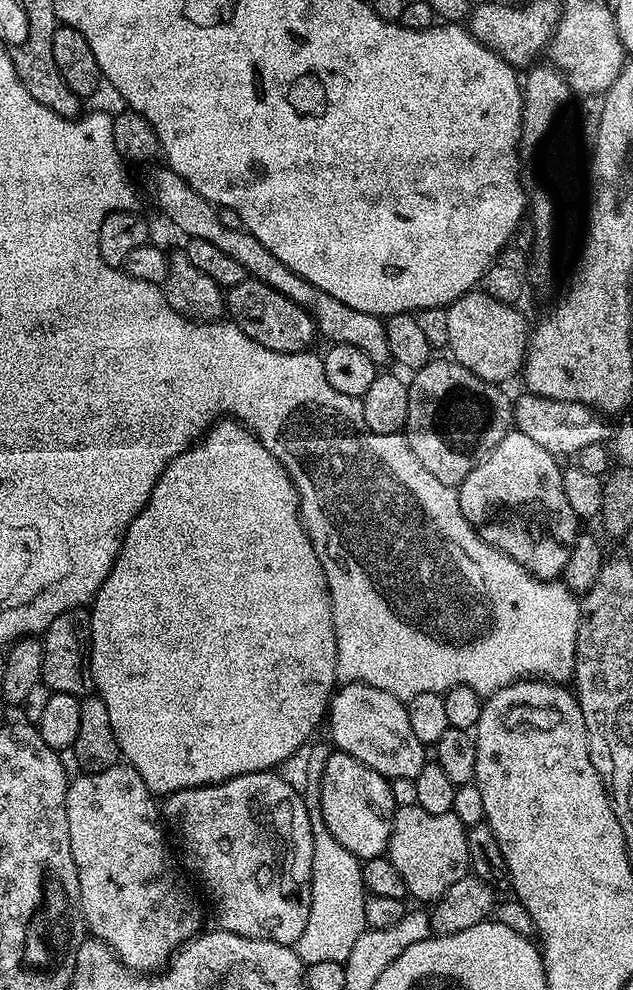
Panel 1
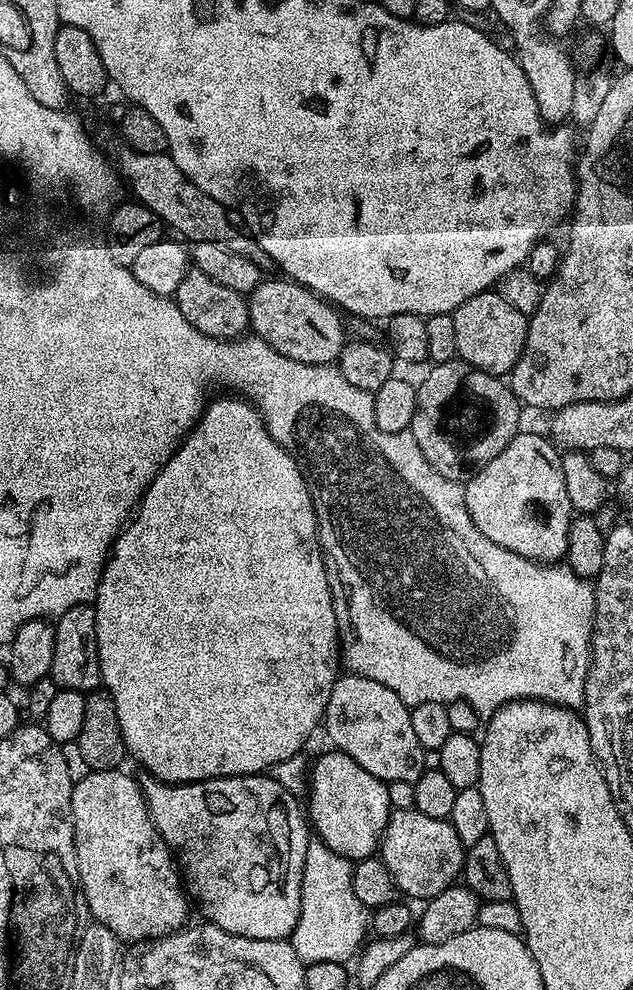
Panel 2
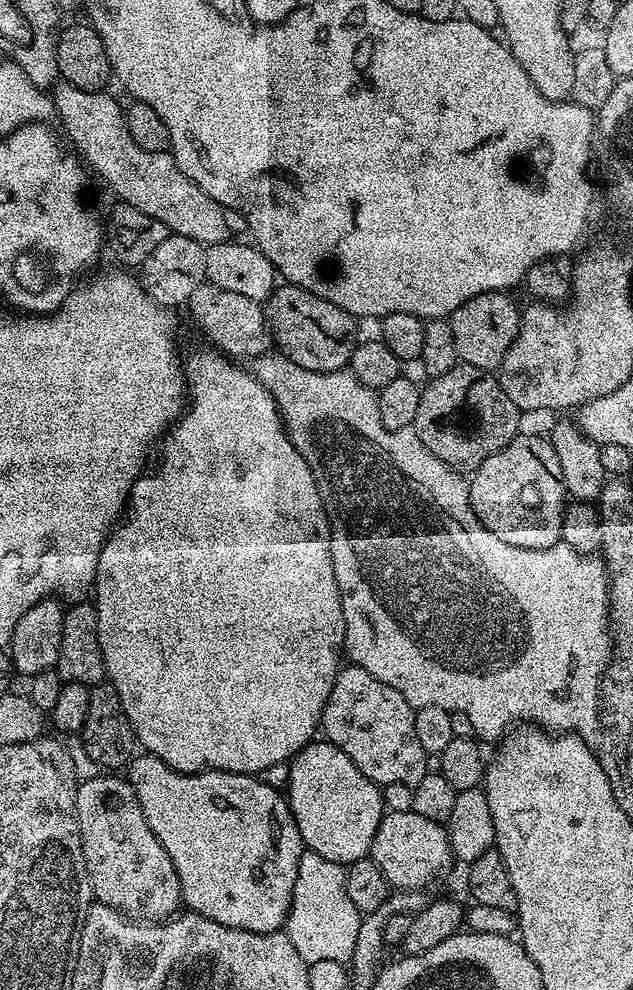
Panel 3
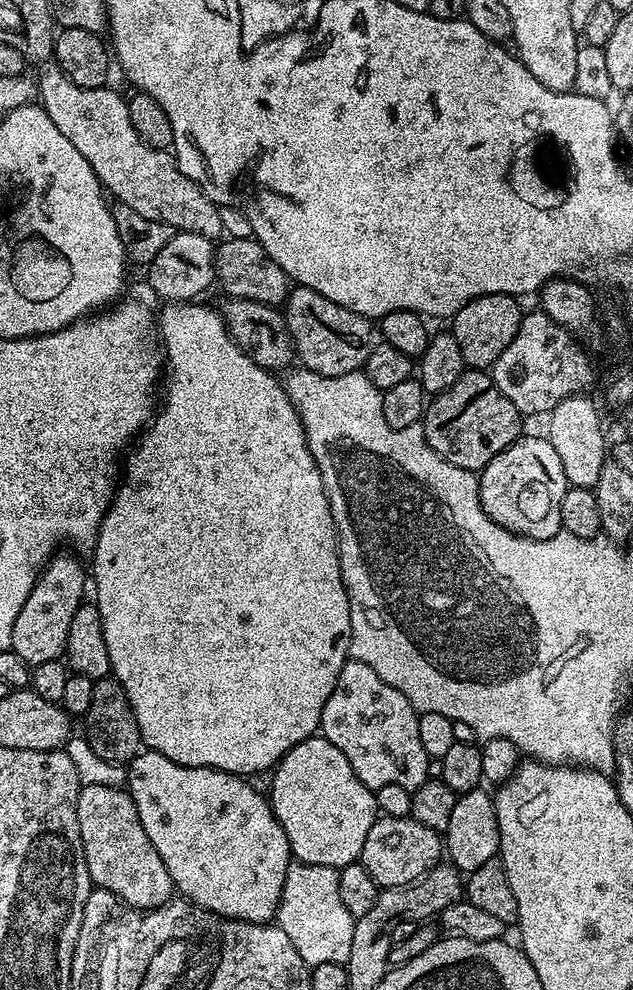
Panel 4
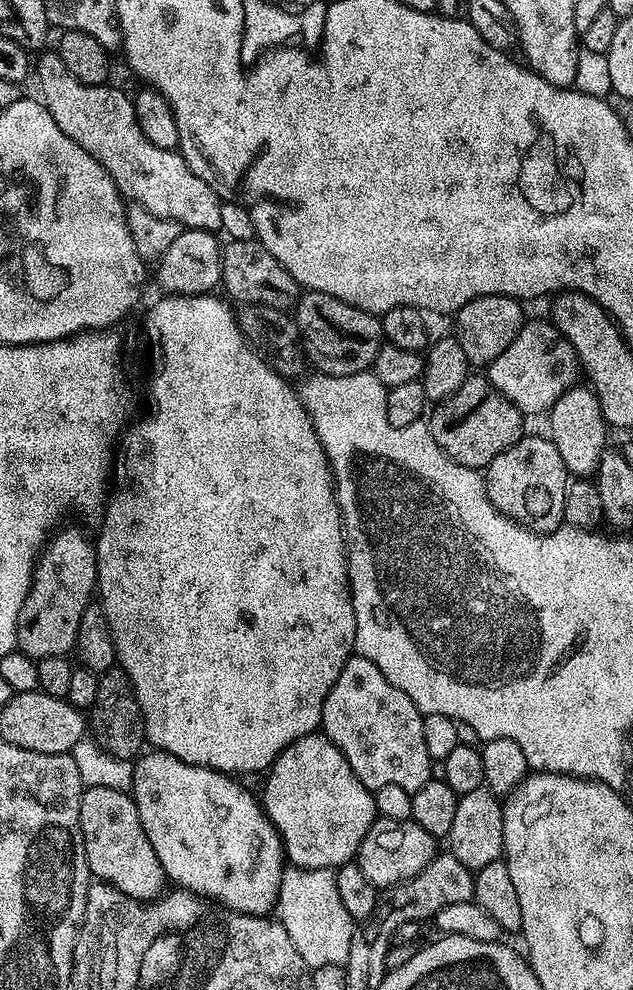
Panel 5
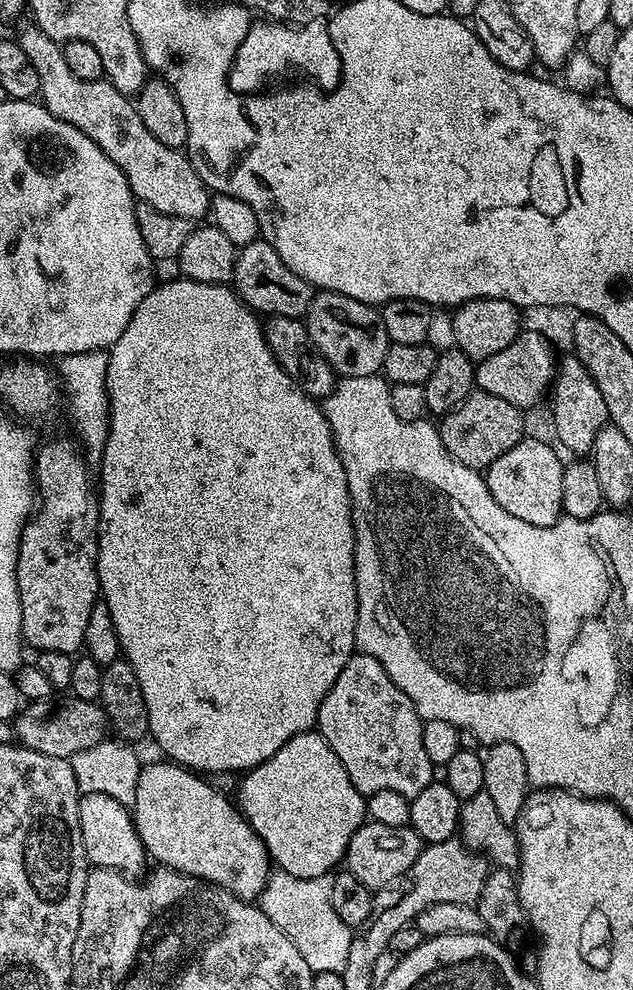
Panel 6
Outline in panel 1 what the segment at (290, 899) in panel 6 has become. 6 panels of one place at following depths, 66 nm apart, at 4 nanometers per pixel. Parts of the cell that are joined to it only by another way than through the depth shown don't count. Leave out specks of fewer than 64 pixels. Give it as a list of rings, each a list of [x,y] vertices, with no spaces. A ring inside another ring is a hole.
[[[316,748],[308,756],[308,785],[302,788],[304,805],[308,808],[310,830],[314,842],[312,881],[310,882],[310,918],[306,918],[306,930],[294,946],[298,958],[305,966],[314,962],[338,962],[343,964],[354,942],[366,931],[365,890],[362,882],[362,862],[326,826],[320,805],[320,779],[326,770],[329,749]]]

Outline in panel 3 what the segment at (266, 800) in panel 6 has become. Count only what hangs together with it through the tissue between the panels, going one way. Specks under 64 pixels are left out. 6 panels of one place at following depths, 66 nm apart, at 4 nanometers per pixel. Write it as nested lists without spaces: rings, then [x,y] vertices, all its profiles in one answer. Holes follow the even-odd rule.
[[[324,738],[313,739],[312,743],[305,746],[298,755],[293,756],[286,771],[288,771],[286,799],[298,828],[301,845],[309,852],[322,854],[324,860],[345,866],[365,859],[372,851],[374,834],[386,811],[381,785],[366,778],[366,774],[362,774],[362,770],[358,770],[358,766],[354,766],[354,762],[350,762],[350,758],[342,754],[342,750],[338,750],[338,746],[329,744]]]

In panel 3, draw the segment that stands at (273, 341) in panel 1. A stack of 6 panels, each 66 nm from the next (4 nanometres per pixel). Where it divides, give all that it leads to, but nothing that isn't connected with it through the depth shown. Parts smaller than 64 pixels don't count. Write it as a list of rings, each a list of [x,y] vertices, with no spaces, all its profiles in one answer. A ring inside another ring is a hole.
[[[287,282],[272,289],[272,295],[263,307],[275,347],[290,362],[311,372],[339,372],[349,367],[358,343],[357,321],[349,312]]]

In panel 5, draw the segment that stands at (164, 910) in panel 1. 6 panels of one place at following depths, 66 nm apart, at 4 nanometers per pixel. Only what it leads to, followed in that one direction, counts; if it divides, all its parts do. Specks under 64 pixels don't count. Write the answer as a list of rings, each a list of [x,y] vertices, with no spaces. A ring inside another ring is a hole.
[[[110,786],[85,787],[80,795],[80,829],[84,835],[88,871],[97,881],[112,884],[130,899],[141,902],[151,902],[165,891],[166,877],[158,862],[158,854],[154,854],[154,846],[150,846],[150,838],[146,838],[142,830],[136,804],[127,791],[111,789]]]

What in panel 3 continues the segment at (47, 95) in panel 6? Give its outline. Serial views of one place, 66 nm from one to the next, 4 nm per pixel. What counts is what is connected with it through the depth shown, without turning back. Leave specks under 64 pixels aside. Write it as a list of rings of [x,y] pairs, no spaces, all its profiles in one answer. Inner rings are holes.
[[[60,82],[51,89],[52,107],[55,119],[60,119],[68,140],[84,155],[84,160],[112,187],[117,201],[158,218],[167,226],[173,236],[190,238],[201,246],[221,244],[229,239],[226,222],[229,213],[206,190],[200,188],[197,181],[186,178],[176,165],[171,151],[151,152],[142,150],[130,138],[126,130],[124,108],[107,91],[87,92],[78,90],[78,86]]]

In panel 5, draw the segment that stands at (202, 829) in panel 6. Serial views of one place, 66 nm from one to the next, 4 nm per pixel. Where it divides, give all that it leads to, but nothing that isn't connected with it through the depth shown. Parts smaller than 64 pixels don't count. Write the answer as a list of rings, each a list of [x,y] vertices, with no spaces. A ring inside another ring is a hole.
[[[148,750],[133,763],[133,780],[130,787],[130,795],[132,801],[136,804],[138,818],[142,822],[142,830],[146,834],[146,838],[150,838],[150,846],[154,846],[154,854],[158,854],[158,862],[162,866],[165,877],[171,883],[172,880],[176,883],[173,885],[195,892],[196,895],[205,897],[217,904],[222,904],[232,912],[241,912],[247,916],[268,916],[276,907],[276,895],[280,889],[280,879],[286,867],[284,844],[280,840],[280,836],[277,835],[276,828],[270,823],[268,817],[264,815],[261,803],[257,800],[257,797],[255,800],[236,780],[239,779],[223,772],[215,772],[213,768],[203,768],[202,766],[194,766],[193,764],[182,762],[178,758],[174,758],[174,754],[169,752]]]

